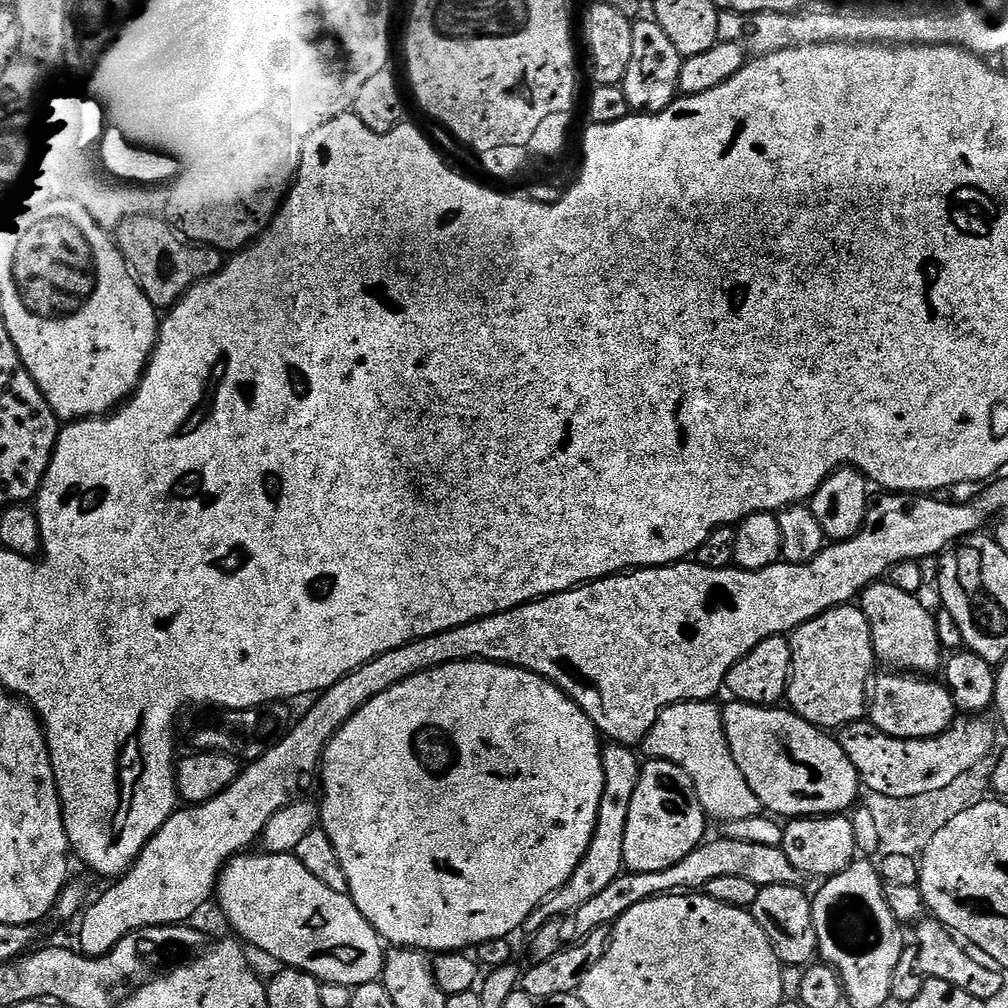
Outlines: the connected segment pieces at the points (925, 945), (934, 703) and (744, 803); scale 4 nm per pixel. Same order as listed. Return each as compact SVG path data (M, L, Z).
M924 918L915 925L914 929L916 929L914 944L918 948L917 966L927 979L950 982L950 986L959 986L961 990L966 990L966 994L974 994L974 998L983 1001L994 998L1006 987L1005 973L999 967L989 966L983 959L973 955L940 920Z
M884 674L880 681L877 679L875 681L874 687L870 692L870 723L874 725L879 732L885 732L888 736L893 736L894 738L902 738L903 740L925 740L931 736L941 736L944 731L951 728L954 719L954 705L952 702L952 696L948 692L947 687L943 683L937 682L935 684L935 679L932 678L917 678L912 674Z
M683 700L681 704L672 704L654 722L654 726L646 734L642 742L643 755L648 760L665 760L678 766L694 782L694 790L698 794L698 802L702 802L705 817L725 820L728 824L740 824L743 820L752 820L762 812L758 802L758 794L750 790L750 782L746 782L742 770L738 770L738 762L734 762L734 754L730 754L730 742L724 729L724 713L721 705L706 700Z

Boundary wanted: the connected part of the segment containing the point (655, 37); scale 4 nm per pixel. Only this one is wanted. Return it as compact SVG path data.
M641 18L633 23L634 42L630 57L630 70L626 72L623 90L626 102L633 113L656 116L675 104L680 92L680 75L685 57L670 42L666 30L656 24L655 19Z

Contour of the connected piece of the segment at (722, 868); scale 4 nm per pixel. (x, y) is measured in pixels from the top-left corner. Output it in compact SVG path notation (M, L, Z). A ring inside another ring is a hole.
M742 840L705 841L694 849L678 865L668 870L658 871L656 874L638 874L637 872L624 872L602 890L597 897L586 902L585 906L573 913L576 920L577 941L582 941L594 930L609 927L618 918L640 902L648 901L651 897L669 895L675 892L696 892L705 889L714 878L738 877L755 885L799 885L802 874L792 866L783 847L768 846L758 842L752 844Z

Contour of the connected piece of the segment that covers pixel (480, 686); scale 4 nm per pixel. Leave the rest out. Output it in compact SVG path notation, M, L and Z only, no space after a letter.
M460 660L457 664L444 664L431 672L412 676L411 679L404 680L390 691L383 692L378 698L374 698L362 710L358 710L358 714L351 716L336 732L331 743L328 744L327 752L324 753L322 761L324 801L319 801L318 807L319 823L322 825L324 833L330 838L330 842L334 842L334 850L338 850L339 861L342 862L343 869L347 872L349 894L353 902L357 904L358 910L362 912L363 918L366 918L380 938L389 945L398 948L415 948L429 954L459 953L461 950L468 950L468 947L471 949L473 946L485 944L487 940L503 940L511 937L511 932L519 933L532 911L539 904L543 904L553 892L558 891L574 874L578 862L582 862L582 858L590 846L598 822L598 806L602 802L604 793L604 767L602 766L604 754L600 740L602 741L601 733L596 731L590 718L557 684L550 683L538 674L527 672L525 668L515 668L509 664L491 664L488 660Z

